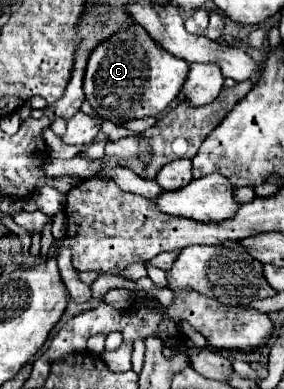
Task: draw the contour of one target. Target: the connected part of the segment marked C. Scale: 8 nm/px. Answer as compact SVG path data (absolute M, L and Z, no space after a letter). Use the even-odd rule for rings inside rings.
M130 26L128 30L112 34L92 50L88 62L84 74L86 100L96 114L114 124L132 118L160 116L176 100L188 74L188 64L160 48L142 26Z

